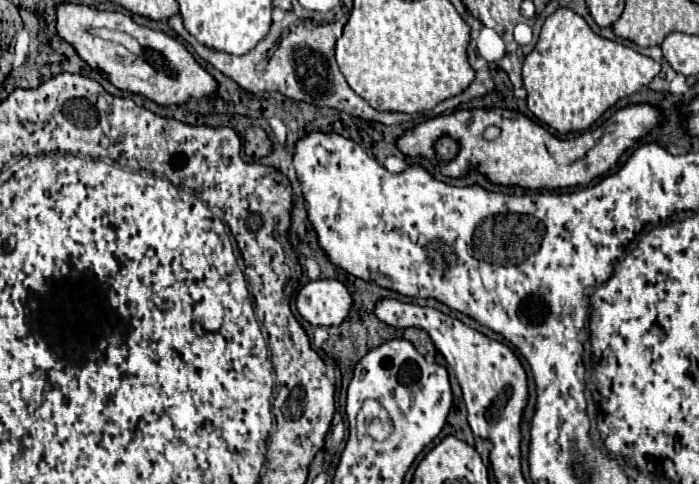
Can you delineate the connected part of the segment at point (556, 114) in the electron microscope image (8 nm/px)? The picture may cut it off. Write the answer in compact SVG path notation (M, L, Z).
M557 9L541 27L535 49L523 63L523 85L527 91L529 111L565 135L589 129L619 99L633 95L639 87L649 85L661 71L661 65L635 49L603 39L571 9Z

